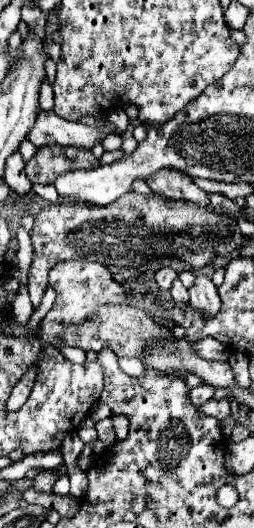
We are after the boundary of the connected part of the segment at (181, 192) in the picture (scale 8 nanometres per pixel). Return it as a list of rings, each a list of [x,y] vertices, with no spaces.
[[[159,170],[153,176],[149,176],[147,186],[153,190],[153,194],[167,196],[171,200],[189,200],[195,204],[209,204],[207,194],[191,182],[189,176],[183,176],[177,170]]]

